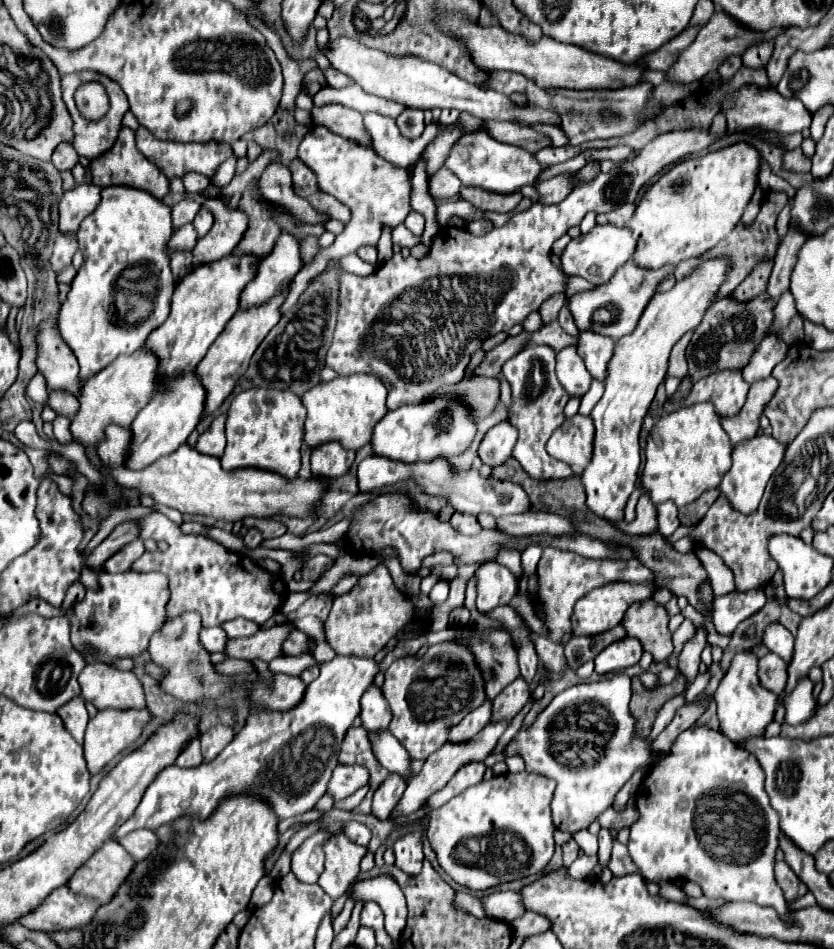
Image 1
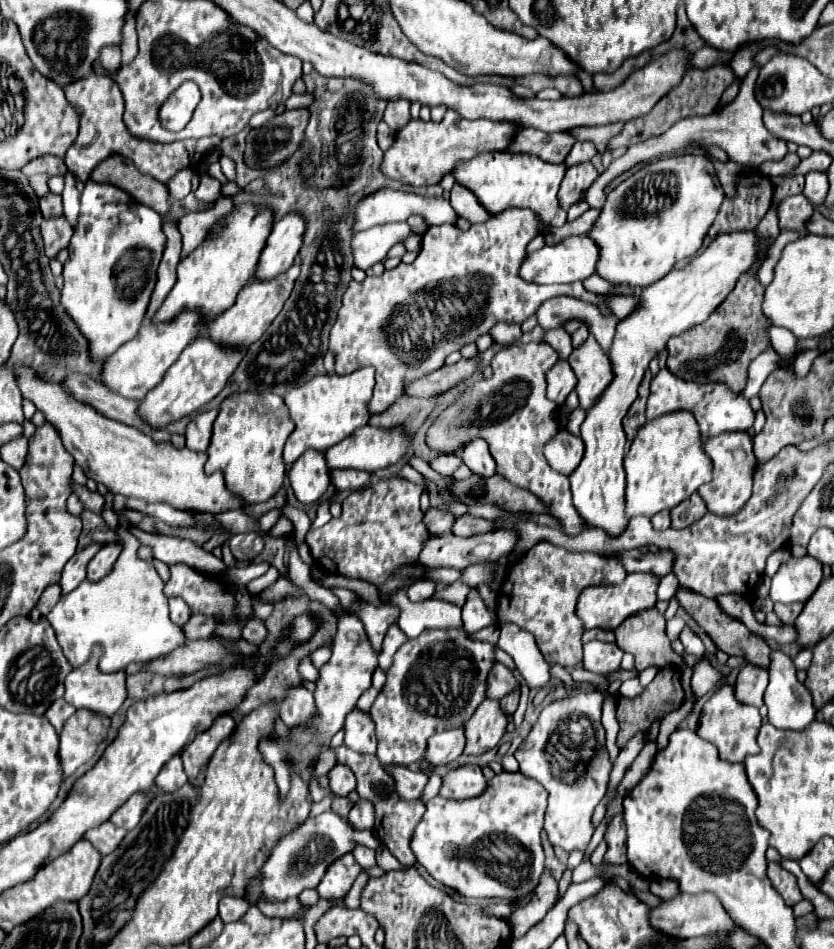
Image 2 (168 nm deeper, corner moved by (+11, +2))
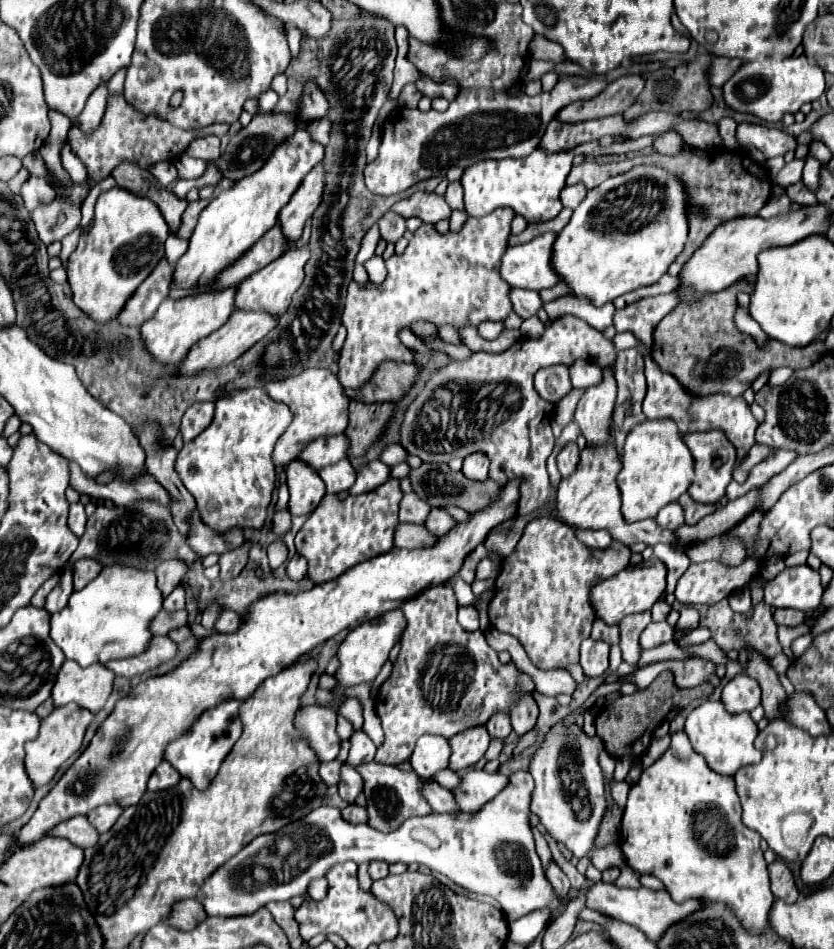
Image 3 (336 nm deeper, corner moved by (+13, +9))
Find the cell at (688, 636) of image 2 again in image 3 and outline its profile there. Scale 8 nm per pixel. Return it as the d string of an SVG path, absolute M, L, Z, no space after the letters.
M683 607L681 609L681 617L675 625L679 631L685 631L685 633L691 633L699 627L699 613L695 607Z

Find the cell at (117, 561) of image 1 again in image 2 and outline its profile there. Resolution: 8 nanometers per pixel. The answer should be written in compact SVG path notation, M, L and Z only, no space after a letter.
M107 544L103 546L87 564L87 580L91 582L97 582L101 580L105 574L109 574L113 562L117 560L117 554L121 552L123 548L119 544Z

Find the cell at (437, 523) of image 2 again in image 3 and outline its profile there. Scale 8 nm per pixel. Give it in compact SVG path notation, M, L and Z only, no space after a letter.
M409 493L401 501L399 521L401 523L417 523L417 525L423 525L427 521L427 515L429 513L431 513L431 507L427 507L427 503L423 503L415 493Z

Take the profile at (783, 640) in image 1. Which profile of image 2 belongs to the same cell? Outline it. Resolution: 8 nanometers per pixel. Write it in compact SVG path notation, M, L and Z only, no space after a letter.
M779 650L773 652L773 662L771 662L771 670L769 670L769 686L765 690L765 706L769 708L769 722L781 730L801 732L815 720L817 710L813 706L811 692L797 680L793 660Z

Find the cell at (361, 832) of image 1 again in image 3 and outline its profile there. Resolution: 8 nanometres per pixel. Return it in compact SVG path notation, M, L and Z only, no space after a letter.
M371 861L371 863L369 863L369 875L371 875L371 879L387 877L387 875L389 875L387 867L389 867L389 865L383 863L383 861Z

